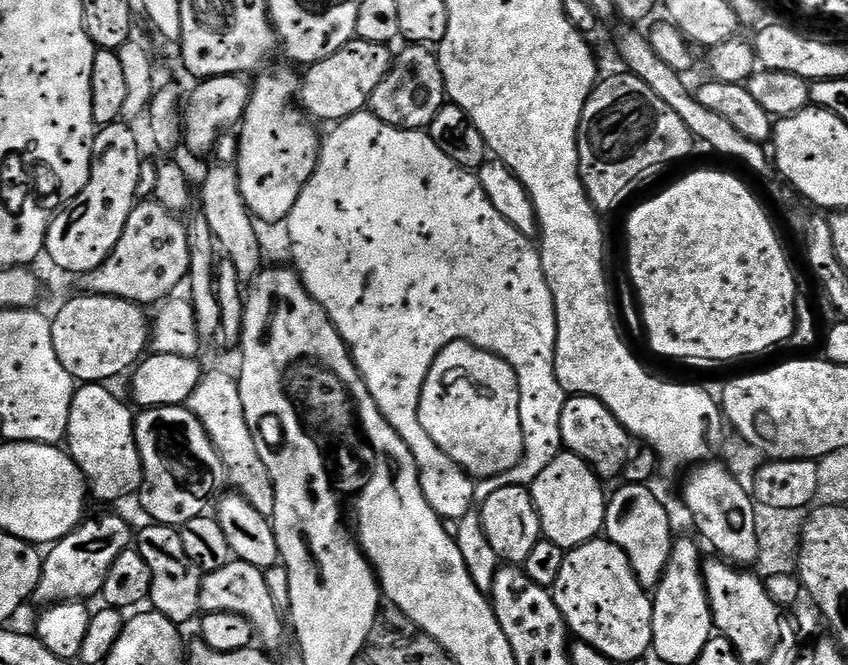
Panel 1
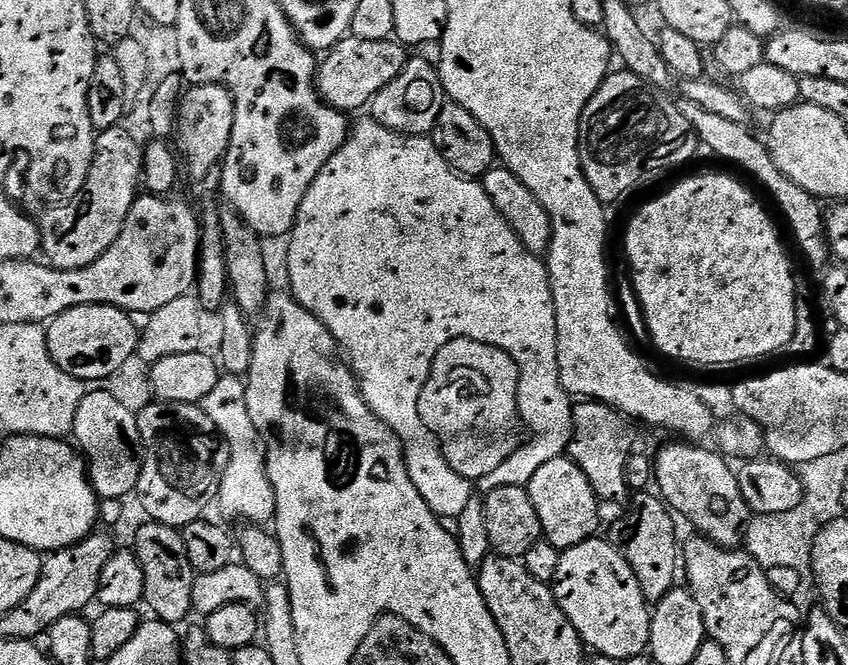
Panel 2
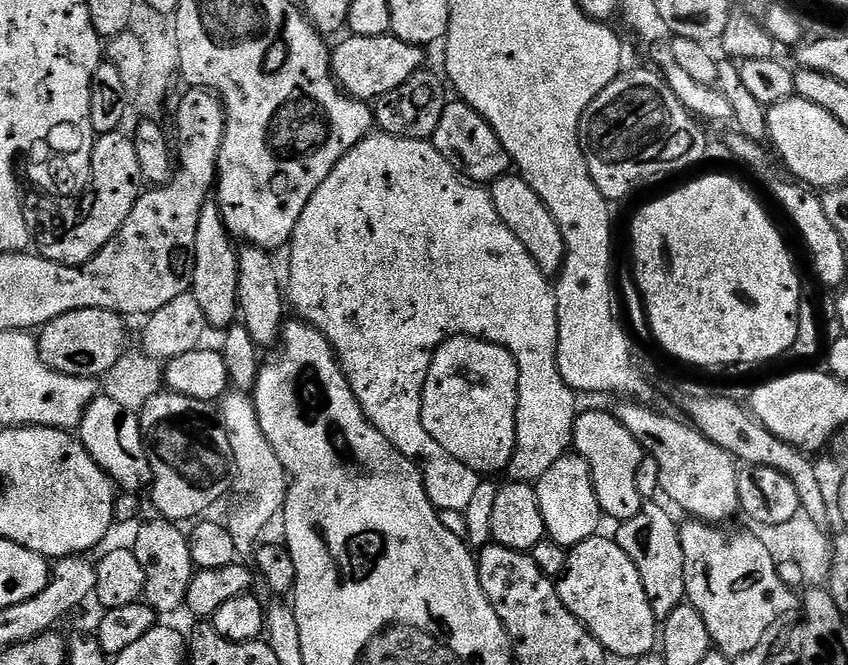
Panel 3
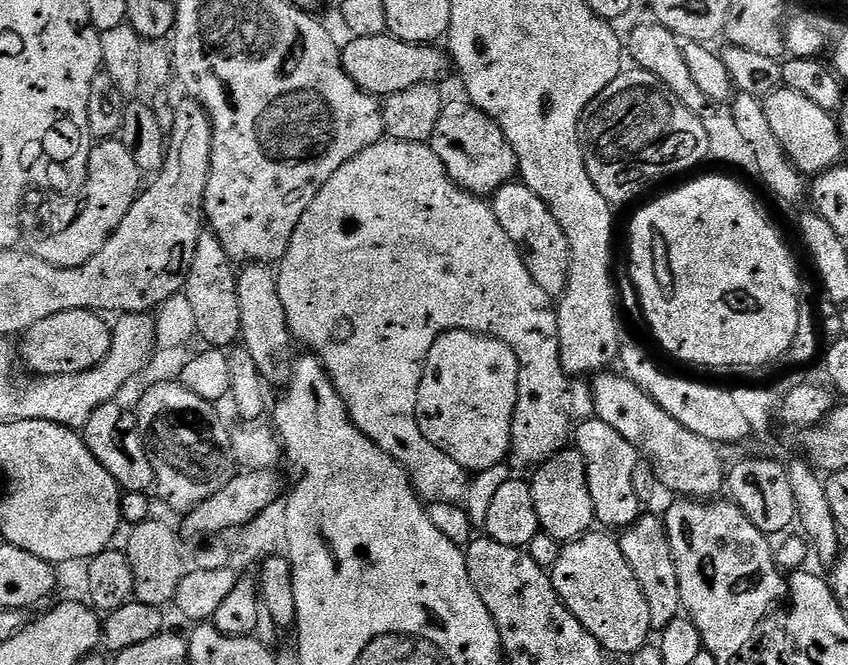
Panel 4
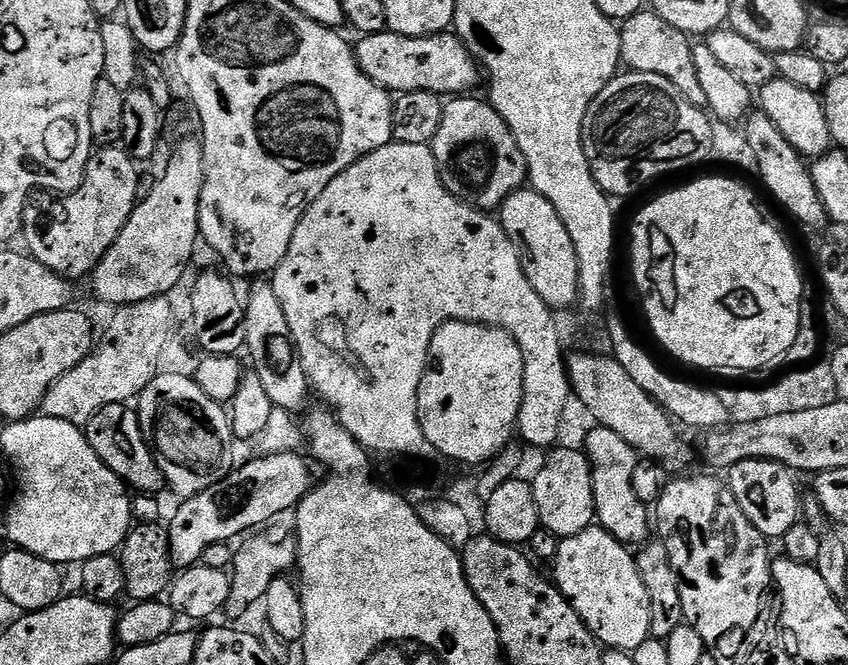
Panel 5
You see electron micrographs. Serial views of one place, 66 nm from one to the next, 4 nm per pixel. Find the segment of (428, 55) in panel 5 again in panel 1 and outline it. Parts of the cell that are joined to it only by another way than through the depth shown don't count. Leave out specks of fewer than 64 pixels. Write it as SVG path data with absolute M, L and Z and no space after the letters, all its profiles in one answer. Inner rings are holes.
M353 38L349 44L342 46L342 50L305 71L308 73L298 84L299 107L316 122L339 122L355 112L365 111L366 98L390 71L393 59L394 52L389 45Z

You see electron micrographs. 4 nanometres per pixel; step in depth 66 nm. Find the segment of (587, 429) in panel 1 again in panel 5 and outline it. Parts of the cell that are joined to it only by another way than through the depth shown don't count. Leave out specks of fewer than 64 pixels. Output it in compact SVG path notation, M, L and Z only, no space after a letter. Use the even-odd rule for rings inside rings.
M592 426L582 448L592 467L596 520L599 527L605 528L620 544L643 545L649 539L650 508L640 501L638 494L634 494L634 466L638 462L638 453L630 446L630 442L626 442L626 438L618 438L614 430L599 426Z

